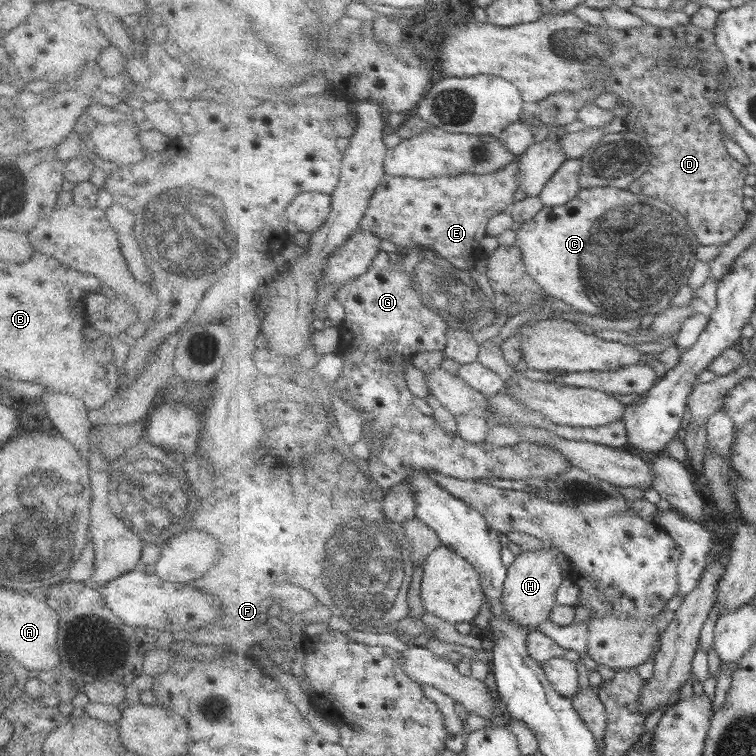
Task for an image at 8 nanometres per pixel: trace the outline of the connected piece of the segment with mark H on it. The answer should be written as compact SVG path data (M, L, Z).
M555 547L540 551L531 551L517 556L509 568L508 580L505 584L504 608L508 610L511 622L526 631L536 631L552 616L552 610L558 605L558 590L564 584L564 570L558 562L558 554L562 553Z

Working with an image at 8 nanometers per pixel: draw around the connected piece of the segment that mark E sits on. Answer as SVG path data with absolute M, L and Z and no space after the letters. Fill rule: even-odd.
M521 156L508 167L492 174L470 174L462 176L444 176L433 179L417 179L387 175L376 191L368 214L362 221L361 229L376 232L376 236L395 243L400 250L434 249L444 255L462 270L472 271L476 262L487 257L482 247L484 238L488 236L488 224L494 216L508 212L516 202L516 192L520 188Z

